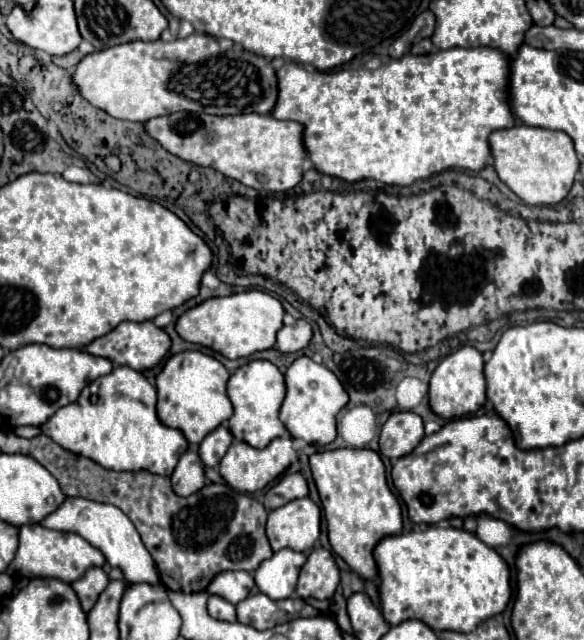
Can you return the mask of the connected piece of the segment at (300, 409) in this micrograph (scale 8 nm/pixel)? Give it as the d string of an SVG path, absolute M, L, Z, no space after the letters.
M310 357L296 359L286 371L286 399L280 409L280 421L292 437L304 439L308 445L328 445L336 439L336 415L348 405L348 393L336 375L314 363Z

